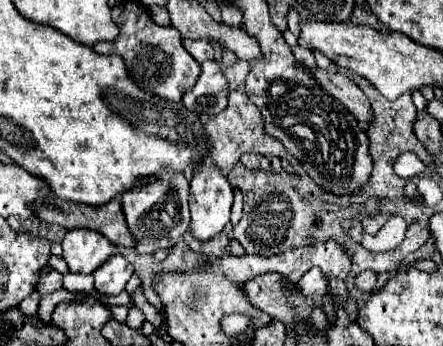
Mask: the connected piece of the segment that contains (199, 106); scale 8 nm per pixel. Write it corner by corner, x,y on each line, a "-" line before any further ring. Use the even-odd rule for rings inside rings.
215,60
201,64
201,76
197,84
185,92
183,104
187,110
193,112
207,112
207,114
219,114
227,108
227,96
229,96
229,82
219,70

